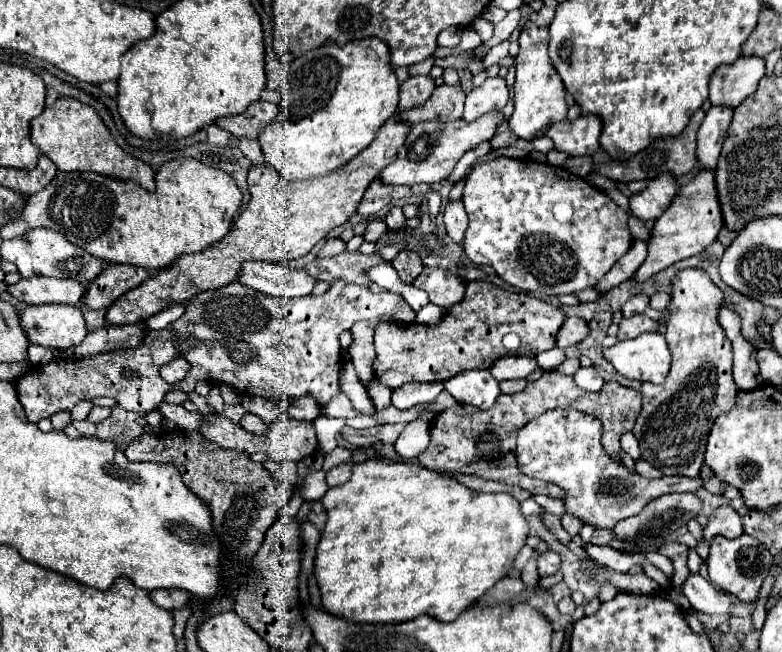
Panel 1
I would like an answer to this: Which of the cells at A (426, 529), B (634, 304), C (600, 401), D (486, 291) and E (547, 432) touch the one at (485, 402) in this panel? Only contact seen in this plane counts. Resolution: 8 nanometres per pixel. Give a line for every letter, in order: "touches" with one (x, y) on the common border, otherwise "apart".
A: apart
B: apart
C: touches (479, 407)
D: touches (465, 369)
E: apart

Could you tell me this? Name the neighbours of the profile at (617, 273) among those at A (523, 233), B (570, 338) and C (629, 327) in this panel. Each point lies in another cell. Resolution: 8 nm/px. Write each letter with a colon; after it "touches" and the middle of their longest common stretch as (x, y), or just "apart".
A: touches (615, 262)
B: apart
C: apart

